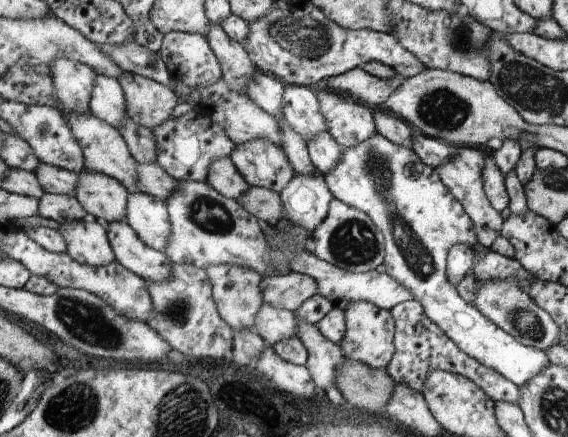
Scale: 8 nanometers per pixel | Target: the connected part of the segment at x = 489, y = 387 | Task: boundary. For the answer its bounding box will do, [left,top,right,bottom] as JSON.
[387,300,520,402]

